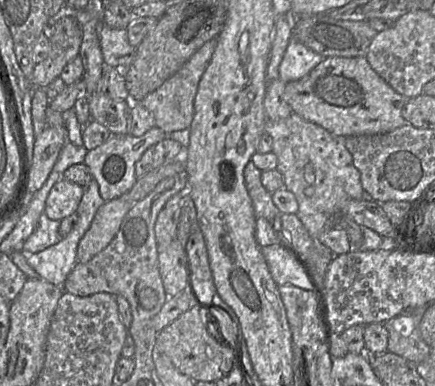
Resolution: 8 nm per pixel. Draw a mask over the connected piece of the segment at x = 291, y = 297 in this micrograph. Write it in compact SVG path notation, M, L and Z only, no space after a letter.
M287 284L278 286L286 309L287 320L294 344L304 349L311 340L325 342L320 320L316 312L316 299L313 291L303 290Z

